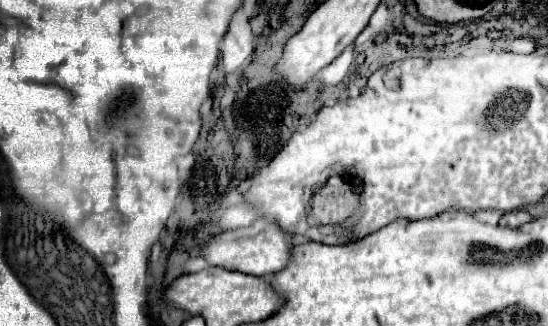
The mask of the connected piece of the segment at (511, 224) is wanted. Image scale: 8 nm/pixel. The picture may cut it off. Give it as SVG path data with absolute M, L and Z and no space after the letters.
M512 210L508 214L504 214L500 218L500 226L508 226L508 228L520 228L522 224L530 222L532 216L526 212L526 210Z

